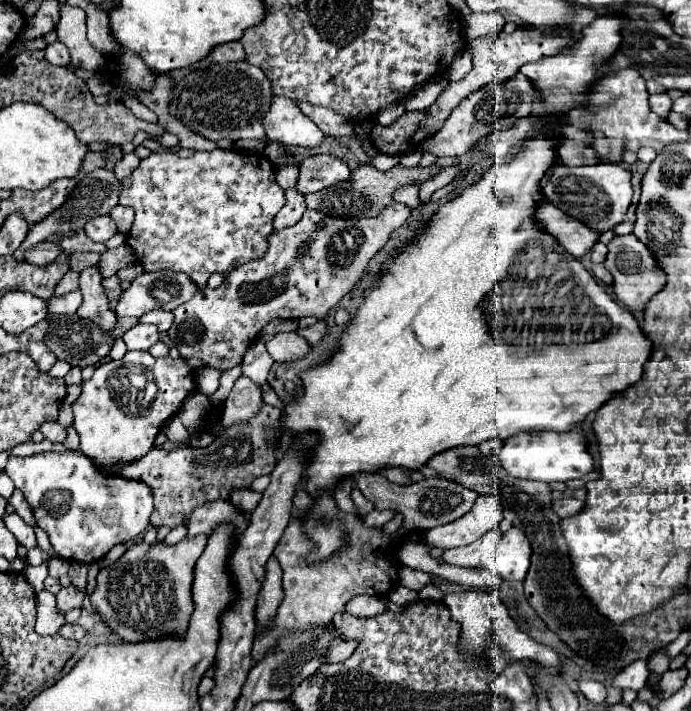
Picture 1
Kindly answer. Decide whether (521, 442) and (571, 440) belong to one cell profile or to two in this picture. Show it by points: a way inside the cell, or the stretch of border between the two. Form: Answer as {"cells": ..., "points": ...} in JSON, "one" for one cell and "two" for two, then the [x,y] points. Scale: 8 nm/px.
{"cells":"one","points":[[535,454],[571,454]]}

